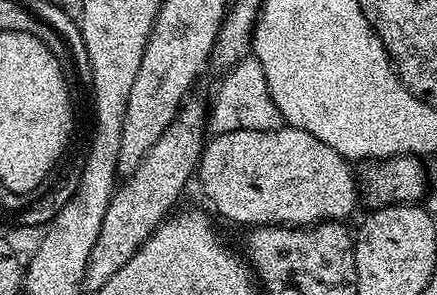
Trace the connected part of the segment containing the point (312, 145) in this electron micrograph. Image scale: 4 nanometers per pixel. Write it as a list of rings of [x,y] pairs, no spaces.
[[[283,124],[277,130],[229,130],[223,134],[214,134],[205,143],[202,159],[198,161],[196,182],[202,185],[207,200],[214,205],[215,211],[213,210],[213,213],[215,215],[223,214],[230,222],[239,222],[242,228],[256,226],[317,226],[319,222],[342,222],[357,206],[360,206],[360,187],[356,181],[355,171],[352,166],[350,170],[350,166],[351,163],[342,158],[340,152],[336,152],[336,148],[328,148],[328,144],[323,144],[320,140],[316,140],[316,136],[312,136],[300,128],[292,128]]]

